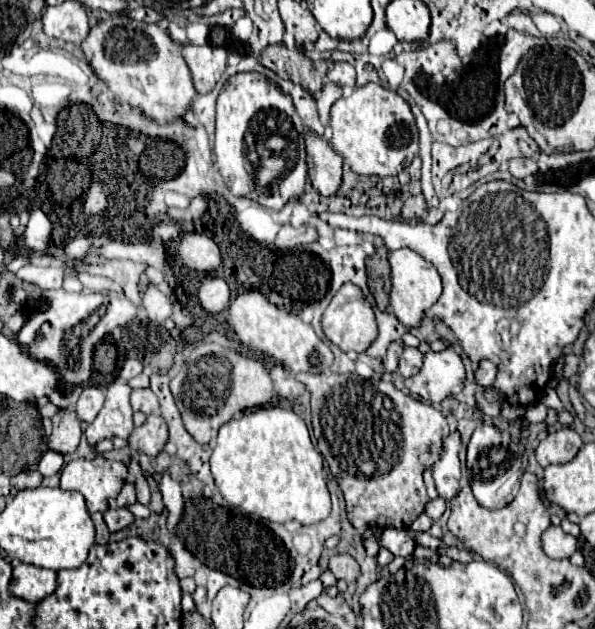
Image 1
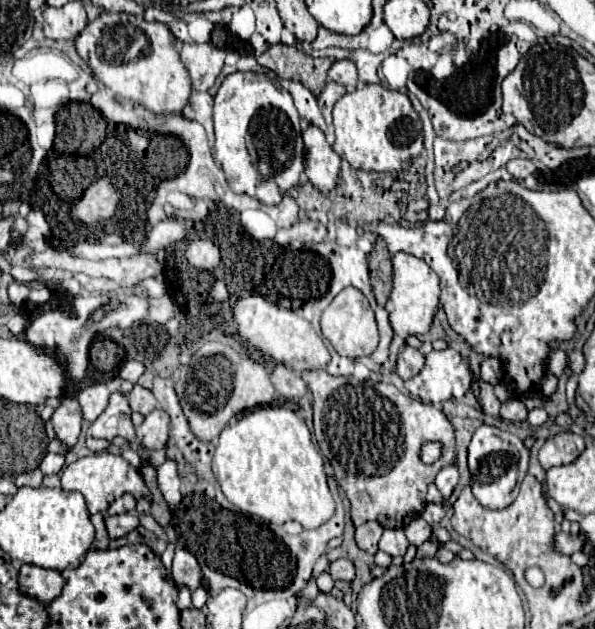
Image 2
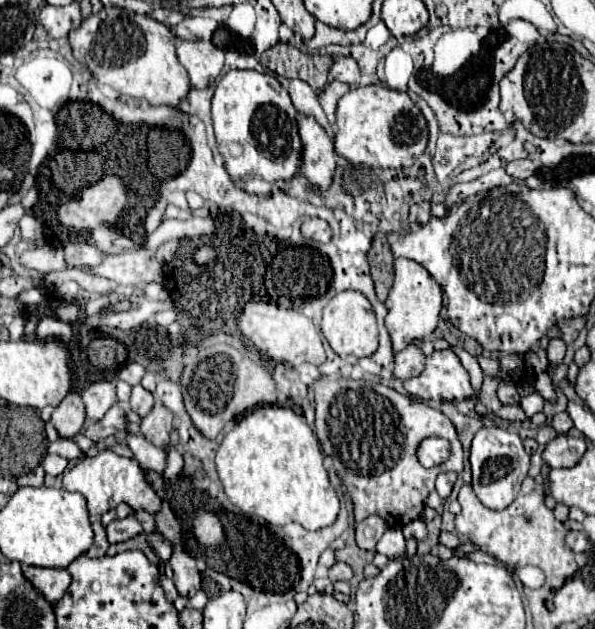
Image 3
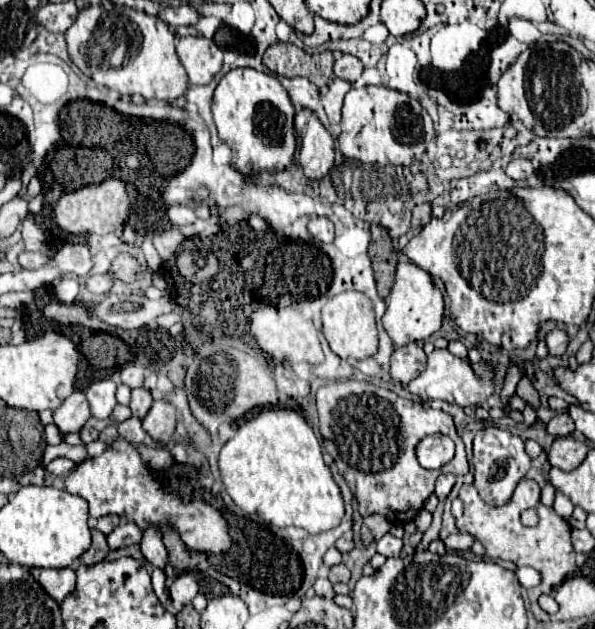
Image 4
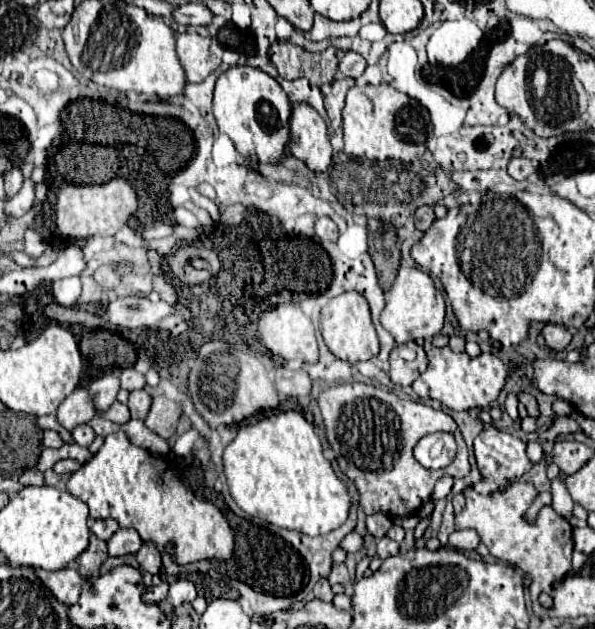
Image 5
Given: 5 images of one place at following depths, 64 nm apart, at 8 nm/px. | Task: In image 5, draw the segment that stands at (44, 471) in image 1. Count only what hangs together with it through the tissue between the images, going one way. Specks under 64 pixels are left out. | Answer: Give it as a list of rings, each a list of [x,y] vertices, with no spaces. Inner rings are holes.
[[[58,460],[58,462],[52,466],[52,470],[54,470],[56,474],[72,474],[72,472],[76,472],[80,466],[82,466],[82,464],[76,462],[76,460]]]

